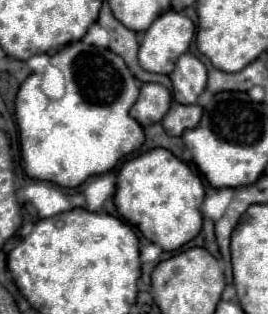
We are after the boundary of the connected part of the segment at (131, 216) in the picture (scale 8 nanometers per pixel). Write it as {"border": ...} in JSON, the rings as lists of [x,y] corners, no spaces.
{"border":[[[153,149],[145,155],[125,161],[117,175],[117,211],[131,225],[135,225],[145,239],[165,251],[177,251],[197,237],[203,223],[203,197],[205,191],[199,175],[195,175],[167,149]]]}

